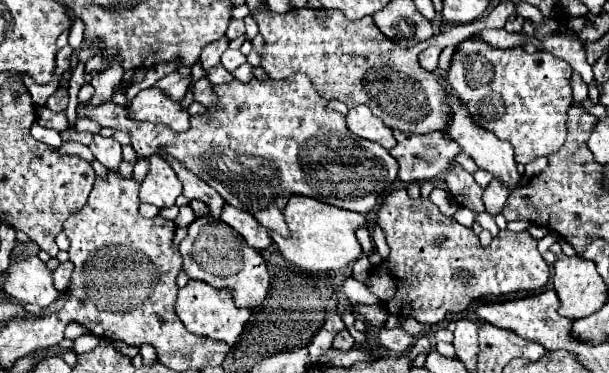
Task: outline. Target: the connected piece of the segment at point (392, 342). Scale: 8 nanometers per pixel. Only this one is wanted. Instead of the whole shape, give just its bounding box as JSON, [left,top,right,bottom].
[378,327,415,355]

